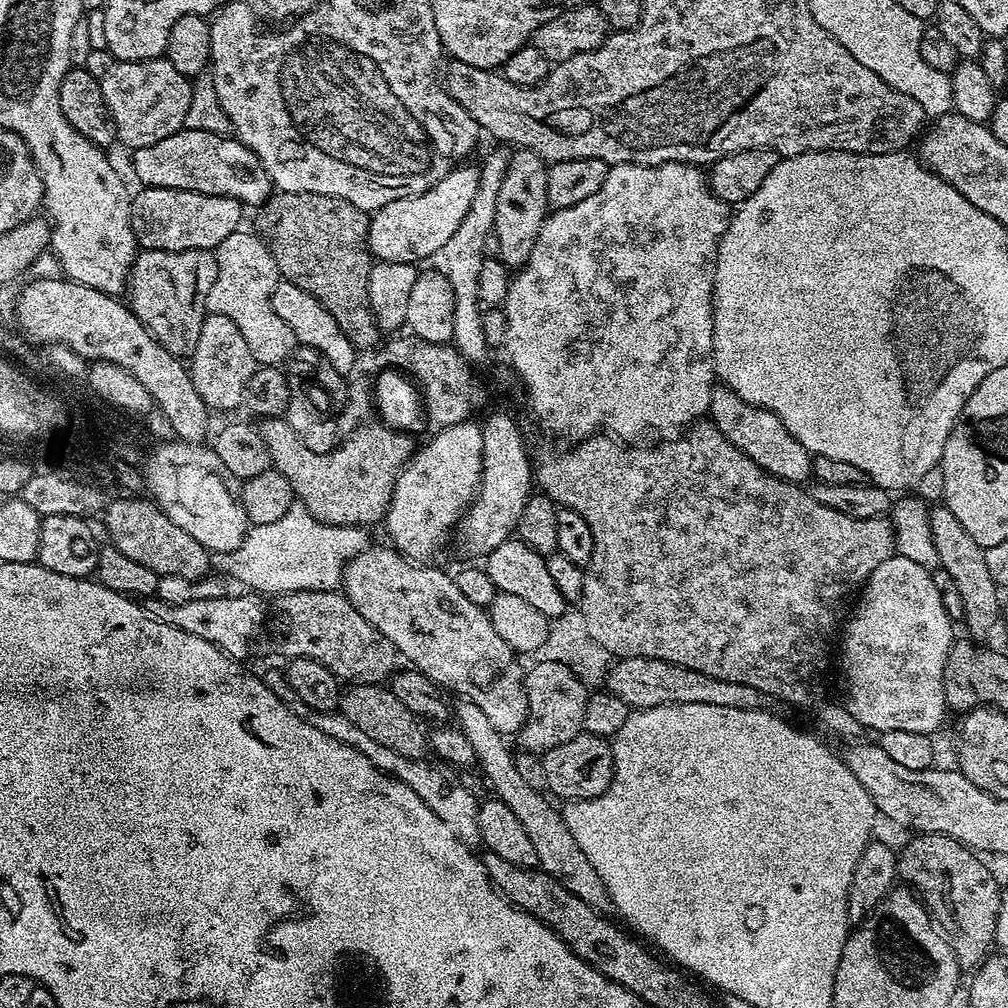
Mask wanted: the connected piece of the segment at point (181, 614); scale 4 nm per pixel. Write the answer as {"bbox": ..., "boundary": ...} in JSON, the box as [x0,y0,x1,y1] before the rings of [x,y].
{"bbox":[142,594,266,661],"boundary":[[[233,594],[222,598],[198,598],[182,603],[182,605],[171,605],[170,602],[157,598],[148,598],[143,601],[142,607],[148,615],[155,620],[160,620],[166,626],[174,626],[178,630],[186,630],[186,634],[198,634],[198,638],[206,638],[214,646],[234,660],[243,661],[244,655],[252,648],[252,639],[260,628],[260,623],[265,623],[266,608],[259,595],[244,594],[239,596]]]}

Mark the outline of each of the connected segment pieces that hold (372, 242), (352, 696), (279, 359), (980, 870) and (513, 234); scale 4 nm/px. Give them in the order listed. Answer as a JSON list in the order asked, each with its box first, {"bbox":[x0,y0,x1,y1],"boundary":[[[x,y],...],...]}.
[{"bbox":[368,166,480,265],"boundary":[[[464,166],[453,167],[434,188],[417,196],[386,202],[386,206],[371,213],[368,221],[368,251],[376,260],[419,265],[420,260],[427,256],[435,257],[442,246],[450,242],[450,234],[458,230],[458,222],[466,218],[466,210],[470,210],[470,202],[474,202],[474,194],[478,194],[480,181],[479,167],[460,167]]]},{"bbox":[338,683,427,758],"boundary":[[[349,683],[341,691],[338,710],[343,716],[350,718],[350,722],[354,722],[358,730],[370,734],[370,738],[374,738],[382,746],[390,746],[390,750],[400,752],[403,756],[422,758],[427,755],[427,733],[425,725],[420,725],[423,724],[421,717],[406,710],[406,706],[402,706],[398,698],[394,698],[391,687],[384,684]]]},{"bbox":[207,230,298,365],"boundary":[[[241,230],[230,234],[230,238],[225,238],[214,251],[218,262],[218,278],[214,278],[214,286],[210,286],[207,311],[222,314],[230,318],[234,326],[238,326],[257,365],[283,365],[298,345],[294,330],[290,330],[290,326],[286,326],[286,322],[274,314],[274,286],[282,277],[270,250],[266,250],[255,231]]]},{"bbox":[896,832,1002,970],"boundary":[[[925,832],[923,834],[916,834],[911,837],[913,840],[905,846],[904,849],[899,849],[898,859],[896,861],[896,875],[907,887],[911,888],[913,892],[919,896],[924,907],[932,913],[933,917],[938,921],[939,927],[942,929],[943,935],[948,937],[948,941],[952,944],[954,954],[958,958],[961,969],[972,970],[984,963],[986,957],[993,951],[994,941],[996,939],[996,927],[998,926],[998,914],[1000,913],[1000,893],[1002,885],[992,877],[992,872],[983,864],[981,857],[973,852],[964,844],[959,844],[954,838],[943,836],[942,834],[934,834],[933,832]]]},{"bbox":[492,148,550,270],"boundary":[[[525,148],[513,151],[509,155],[494,206],[492,231],[498,238],[499,260],[510,270],[521,269],[530,258],[530,254],[534,251],[534,242],[538,242],[544,217],[549,215],[550,209],[546,198],[548,170],[549,165],[544,159]]]}]

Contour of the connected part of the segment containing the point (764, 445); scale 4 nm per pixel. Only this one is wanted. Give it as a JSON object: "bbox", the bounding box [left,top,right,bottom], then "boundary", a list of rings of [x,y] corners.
{"bbox":[708,386,812,485],"boundary":[[[717,386],[712,390],[708,416],[727,440],[734,442],[748,458],[758,462],[758,466],[762,466],[762,470],[770,475],[799,485],[812,476],[812,453],[802,446],[802,442],[798,442],[798,438],[794,438],[794,434],[790,434],[790,430],[786,430],[786,426],[782,426],[782,418],[778,418],[778,414],[738,398],[734,390]]]}

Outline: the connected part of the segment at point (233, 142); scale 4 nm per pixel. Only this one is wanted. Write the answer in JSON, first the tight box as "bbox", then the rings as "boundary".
{"bbox":[131,127,274,206],"boundary":[[[182,127],[162,138],[162,142],[135,149],[131,156],[132,172],[145,188],[190,190],[198,194],[225,196],[234,198],[242,206],[264,204],[274,192],[266,166],[262,166],[256,155],[231,135]]]}

